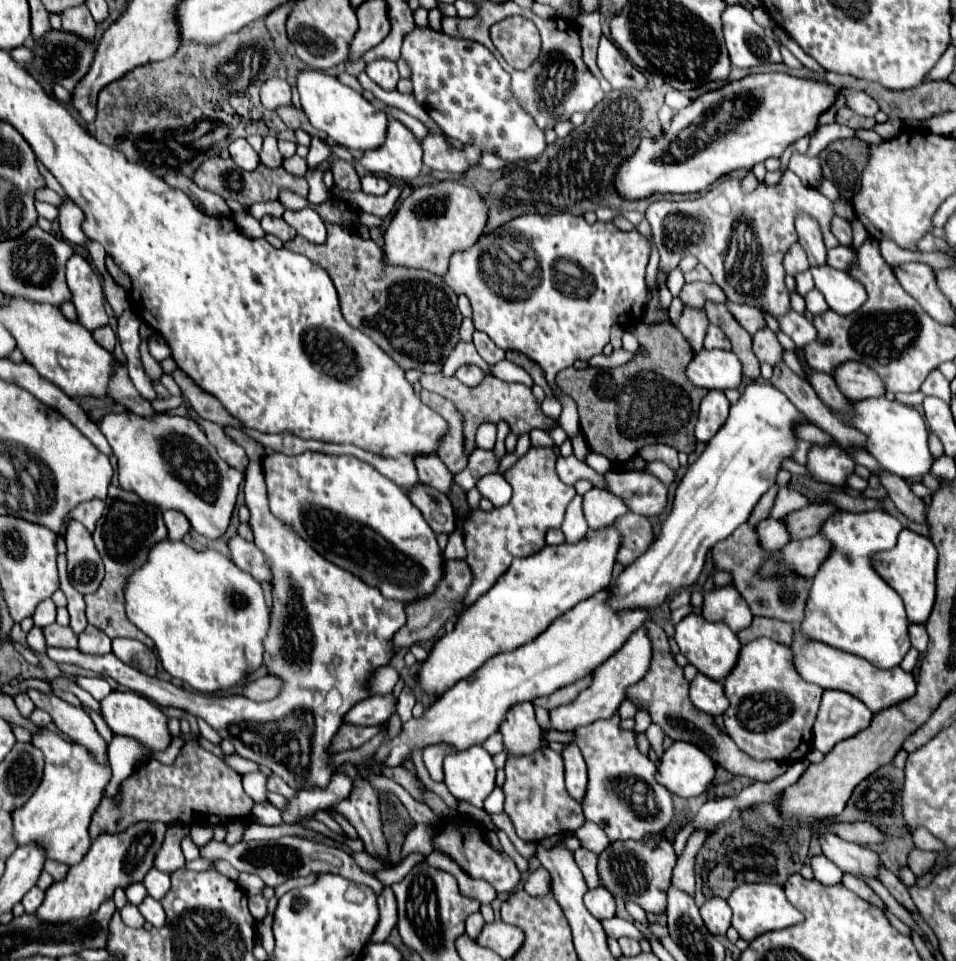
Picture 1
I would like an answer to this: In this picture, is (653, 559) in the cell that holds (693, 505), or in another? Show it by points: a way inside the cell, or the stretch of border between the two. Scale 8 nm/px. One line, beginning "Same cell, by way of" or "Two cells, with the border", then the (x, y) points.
Same cell, by way of (675, 534)

